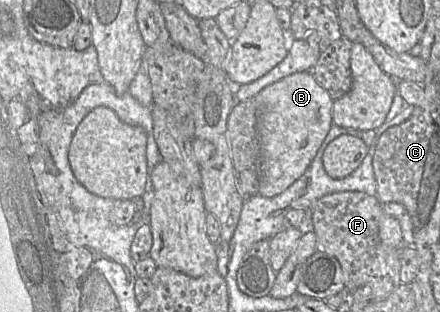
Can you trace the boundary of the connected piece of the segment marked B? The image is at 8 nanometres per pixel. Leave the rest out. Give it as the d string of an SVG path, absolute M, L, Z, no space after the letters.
M309 71L286 76L254 98L261 158L258 194L274 197L299 179L315 158L333 124L334 100Z

